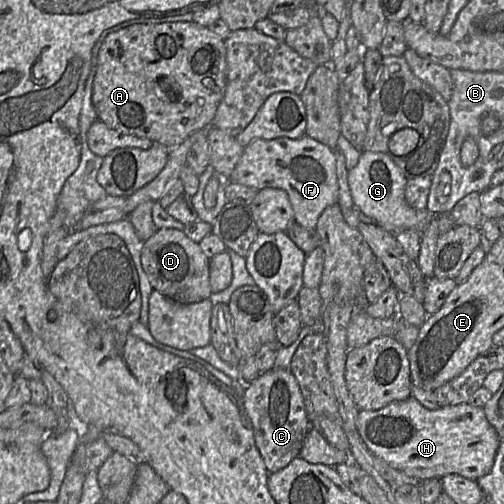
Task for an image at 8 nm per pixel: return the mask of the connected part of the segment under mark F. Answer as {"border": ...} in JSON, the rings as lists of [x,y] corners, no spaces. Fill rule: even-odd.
{"border":[[[285,137],[271,140],[255,139],[243,149],[230,182],[252,187],[283,189],[288,193],[294,210],[294,222],[315,230],[323,211],[339,203],[339,187],[336,169],[336,151],[308,137]]]}

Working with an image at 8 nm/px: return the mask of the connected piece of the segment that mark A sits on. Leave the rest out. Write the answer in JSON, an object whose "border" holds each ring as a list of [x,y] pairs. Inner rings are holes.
{"border":[[[164,17],[133,19],[105,30],[102,33],[102,39],[97,55],[97,69],[94,77],[92,94],[92,102],[98,120],[119,133],[148,138],[152,142],[160,143],[168,148],[174,148],[180,145],[194,132],[206,131],[209,127],[213,127],[212,120],[225,94],[227,62],[224,40],[209,30],[208,27],[193,21],[169,22],[169,19],[164,19]]]}

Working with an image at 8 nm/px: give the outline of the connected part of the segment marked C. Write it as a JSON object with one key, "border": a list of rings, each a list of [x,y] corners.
{"border":[[[273,368],[246,384],[244,407],[269,474],[283,469],[299,456],[311,424],[299,384],[289,369]]]}

